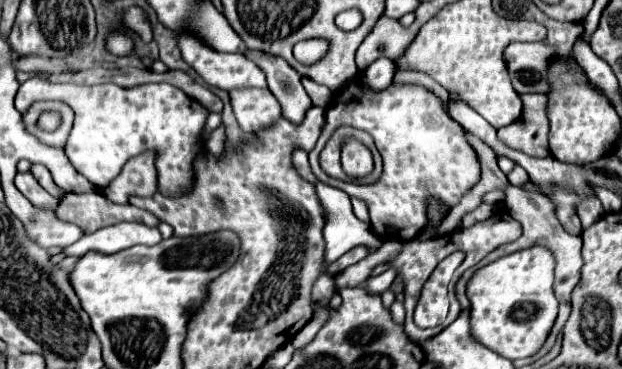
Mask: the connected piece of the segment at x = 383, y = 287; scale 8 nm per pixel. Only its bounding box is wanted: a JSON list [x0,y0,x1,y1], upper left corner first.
[362,268,396,294]

